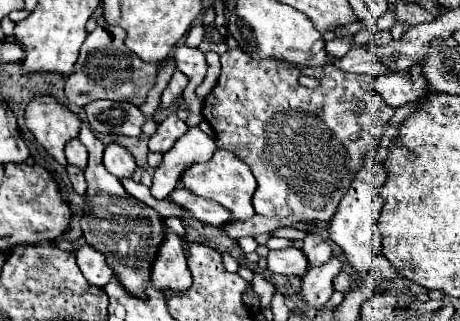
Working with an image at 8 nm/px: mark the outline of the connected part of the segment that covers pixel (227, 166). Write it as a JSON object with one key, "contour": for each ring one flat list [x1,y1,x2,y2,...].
{"contour":[[215,150,213,158,209,162,189,166,189,170,185,170,185,174,181,174,179,182,189,192,193,192,201,198,209,198,209,200,219,202,221,206,231,210,233,218,237,218,237,220,247,220,255,214,255,210,251,206,251,196,257,186,255,176,251,174,251,168,243,160,237,160,237,156,233,156,227,150]]}

